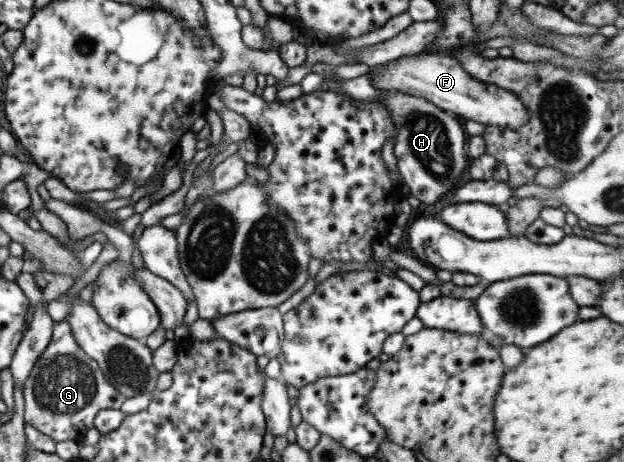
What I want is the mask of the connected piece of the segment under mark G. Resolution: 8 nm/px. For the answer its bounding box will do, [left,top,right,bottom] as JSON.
[23,321,127,443]

